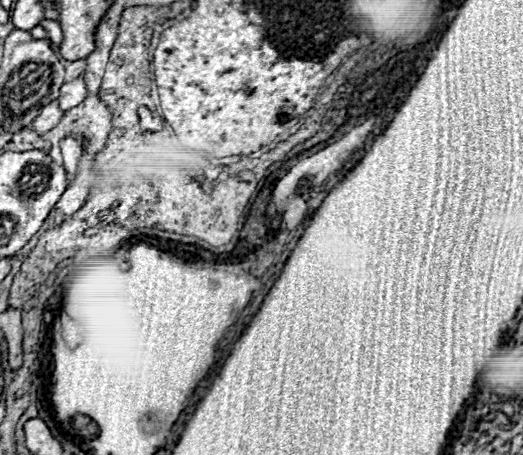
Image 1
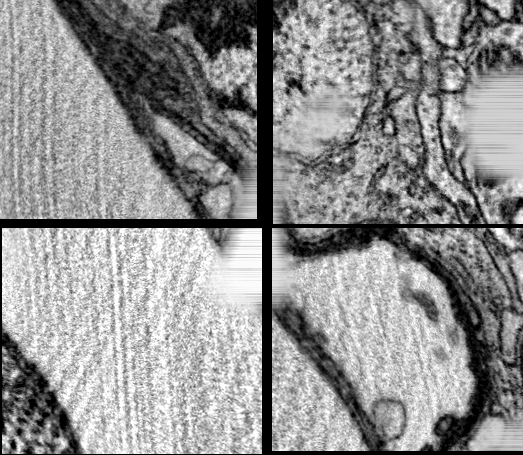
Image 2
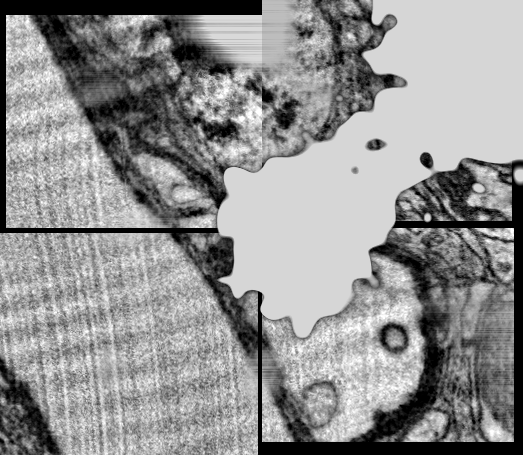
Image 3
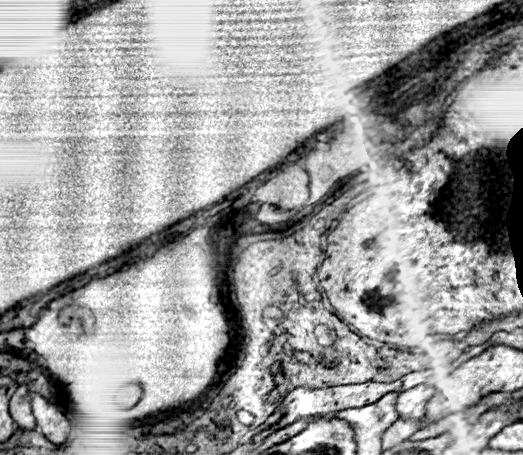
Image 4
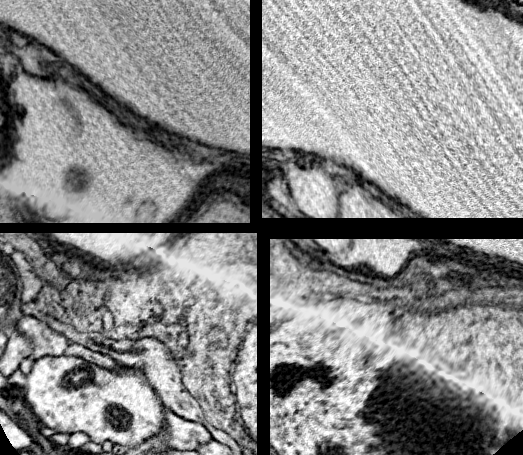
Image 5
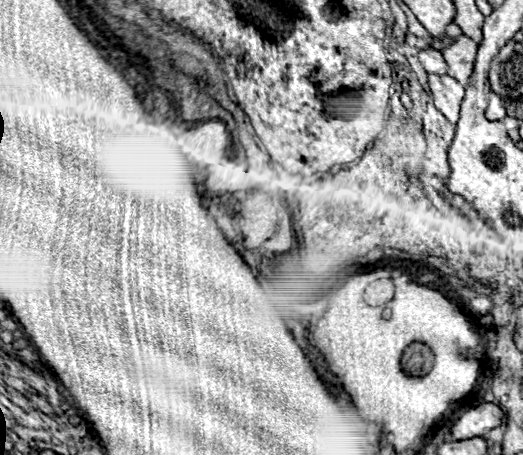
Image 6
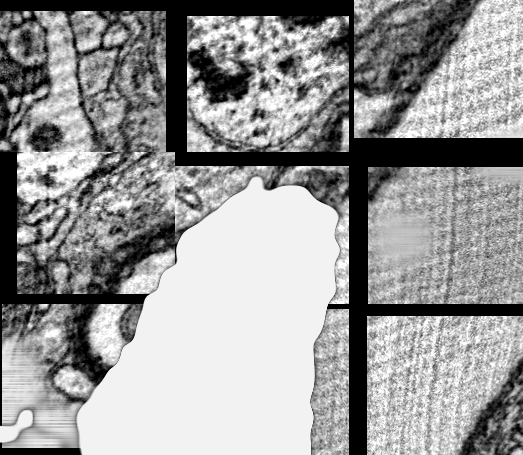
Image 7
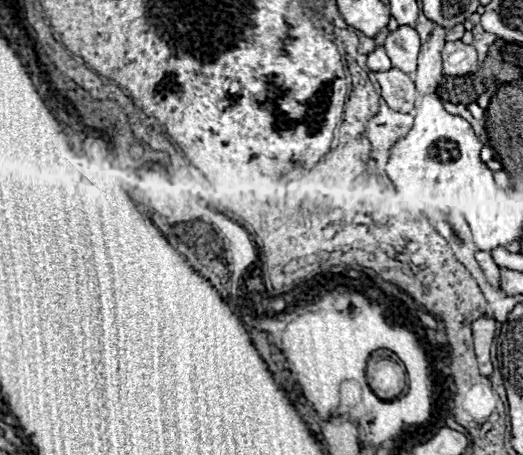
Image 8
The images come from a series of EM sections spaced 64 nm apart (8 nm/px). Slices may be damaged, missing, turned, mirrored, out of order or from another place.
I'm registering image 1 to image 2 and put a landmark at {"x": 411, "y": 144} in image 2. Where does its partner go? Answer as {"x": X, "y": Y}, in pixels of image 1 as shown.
{"x": 120, "y": 154}

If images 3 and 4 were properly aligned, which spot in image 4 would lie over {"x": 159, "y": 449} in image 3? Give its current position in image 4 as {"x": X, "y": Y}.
{"x": 60, "y": 138}

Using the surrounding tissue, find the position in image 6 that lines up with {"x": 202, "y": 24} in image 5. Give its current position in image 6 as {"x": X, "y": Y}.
{"x": 223, "y": 419}

